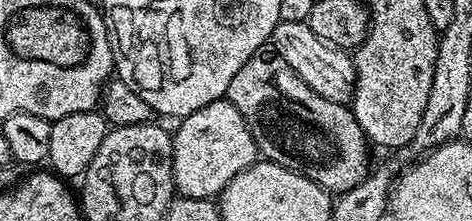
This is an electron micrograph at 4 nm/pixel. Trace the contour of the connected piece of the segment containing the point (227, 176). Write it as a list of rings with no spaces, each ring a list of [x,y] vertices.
[[[227,97],[219,98],[216,102],[206,104],[206,108],[198,108],[190,116],[179,119],[177,130],[172,134],[172,179],[176,185],[175,193],[181,198],[215,199],[246,168],[250,168],[257,161],[258,151],[256,141],[246,128],[246,120],[234,104],[228,102]]]

